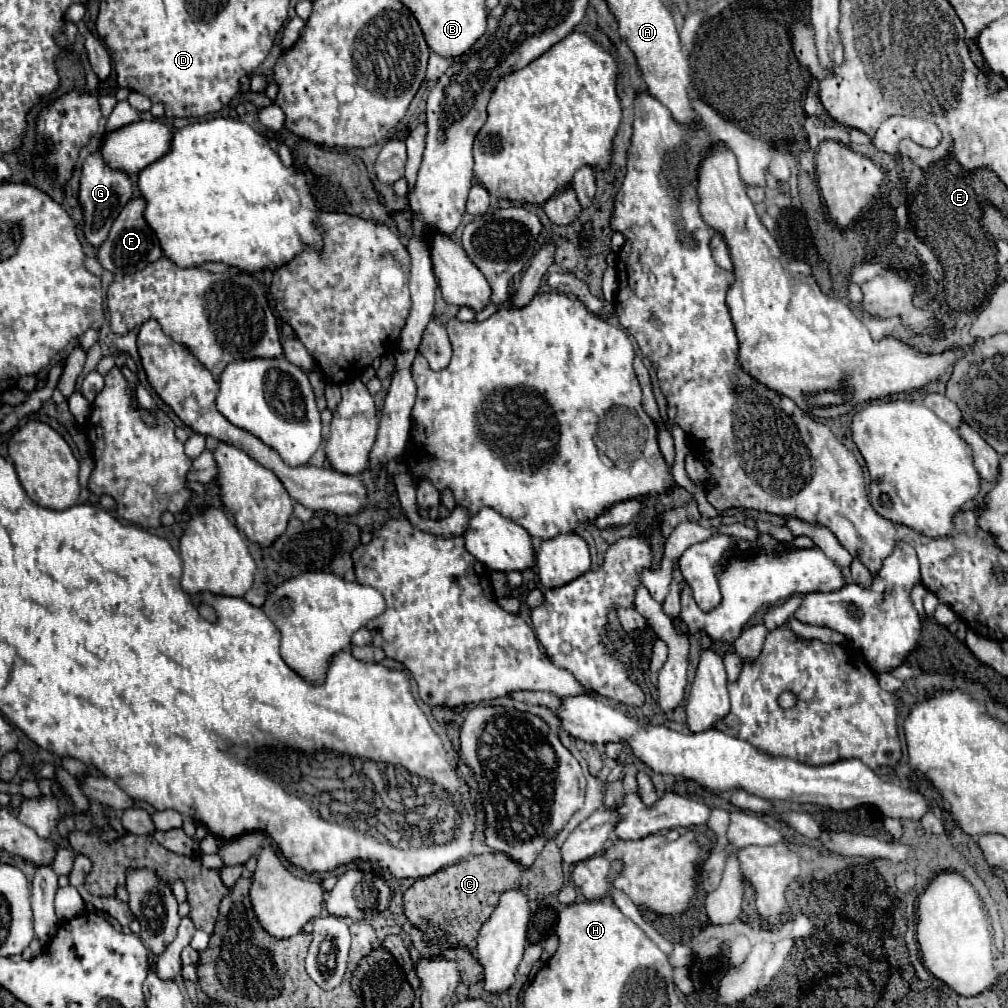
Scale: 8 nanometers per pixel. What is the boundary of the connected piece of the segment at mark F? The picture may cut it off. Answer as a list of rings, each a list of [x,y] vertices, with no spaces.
[[[142,198],[130,200],[126,204],[126,208],[122,208],[120,216],[114,220],[112,230],[108,234],[108,240],[98,250],[98,262],[102,264],[104,270],[110,270],[116,278],[122,278],[126,274],[138,272],[146,264],[150,264],[150,262],[154,262],[154,260],[158,260],[162,256],[158,238],[154,236],[154,232],[146,224],[142,212],[144,212],[144,200]]]

